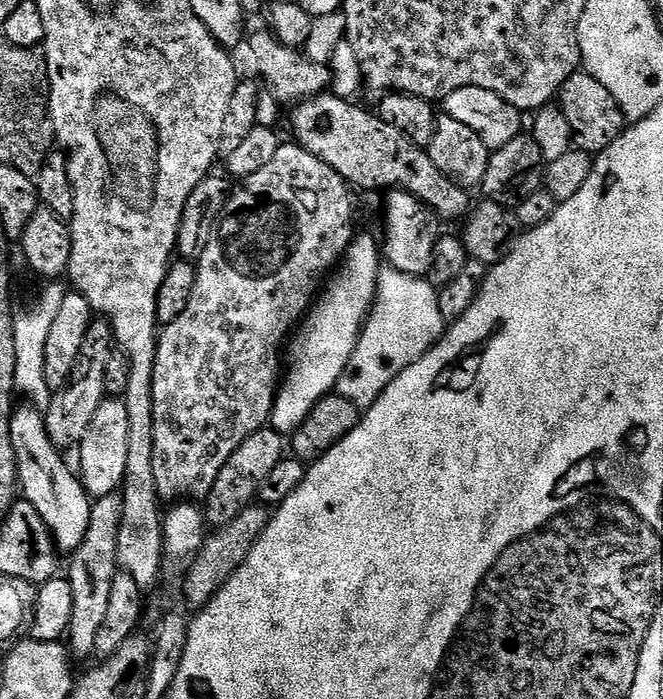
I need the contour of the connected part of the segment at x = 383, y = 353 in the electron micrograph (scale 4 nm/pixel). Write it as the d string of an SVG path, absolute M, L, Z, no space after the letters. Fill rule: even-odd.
M393 266L381 271L372 312L335 391L350 398L361 410L367 410L406 366L418 362L422 354L437 344L445 331L446 317L440 305L440 292L431 279L411 276Z

